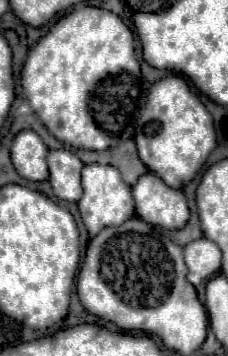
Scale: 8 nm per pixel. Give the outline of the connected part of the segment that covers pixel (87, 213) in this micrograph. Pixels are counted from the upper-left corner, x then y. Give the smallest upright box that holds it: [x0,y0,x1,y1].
[78,164,134,236]

